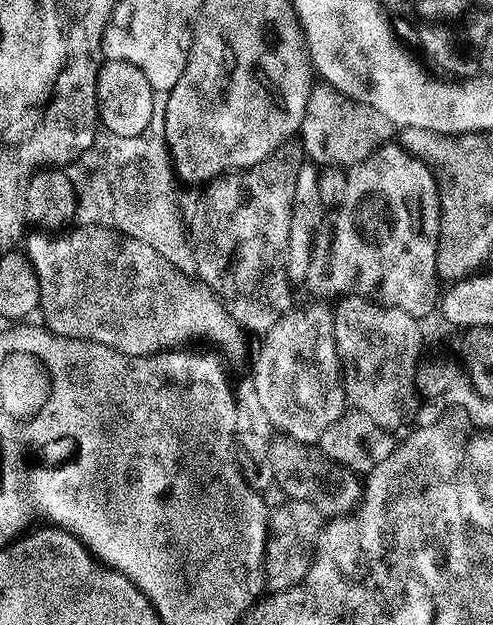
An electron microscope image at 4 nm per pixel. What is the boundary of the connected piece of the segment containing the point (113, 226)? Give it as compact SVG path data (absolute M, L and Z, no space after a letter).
M158 112L154 115L153 122L140 136L116 136L109 132L95 133L92 144L84 153L78 157L69 166L65 167L64 173L72 180L72 188L76 192L76 200L78 201L77 221L83 226L107 226L109 230L118 230L124 236L132 236L132 240L140 240L140 244L148 244L148 248L156 248L156 252L160 252L160 256L164 256L164 260L168 260L177 270L188 275L193 275L196 271L196 256L194 255L194 246L188 237L188 226L182 222L182 210L178 207L178 194L174 191L174 182L176 183L176 171L170 156L170 148L166 144L166 115Z

